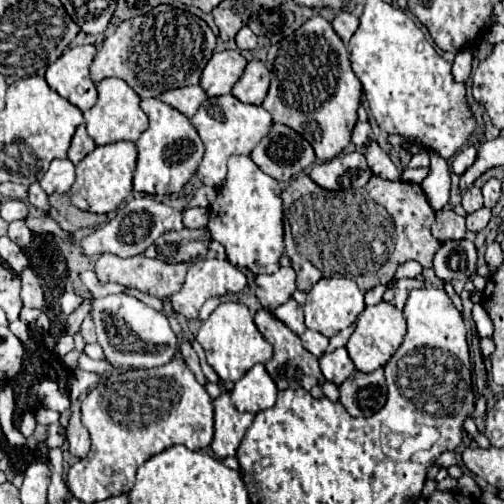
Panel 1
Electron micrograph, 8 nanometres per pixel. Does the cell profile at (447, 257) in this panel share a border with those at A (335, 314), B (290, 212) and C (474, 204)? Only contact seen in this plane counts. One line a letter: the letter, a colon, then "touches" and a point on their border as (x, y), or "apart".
A: apart
B: touches (435, 253)
C: apart

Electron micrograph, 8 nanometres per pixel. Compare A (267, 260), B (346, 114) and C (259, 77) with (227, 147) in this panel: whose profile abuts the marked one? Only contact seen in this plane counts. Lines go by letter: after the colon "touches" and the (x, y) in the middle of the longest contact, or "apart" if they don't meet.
A: touches (227, 166)
B: touches (269, 112)
C: touches (243, 101)

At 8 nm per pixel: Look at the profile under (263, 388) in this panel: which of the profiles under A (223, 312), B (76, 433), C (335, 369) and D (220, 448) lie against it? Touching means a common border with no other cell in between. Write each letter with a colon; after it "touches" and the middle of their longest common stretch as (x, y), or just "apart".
A: touches (248, 370)
B: apart
C: apart
D: touches (238, 409)

